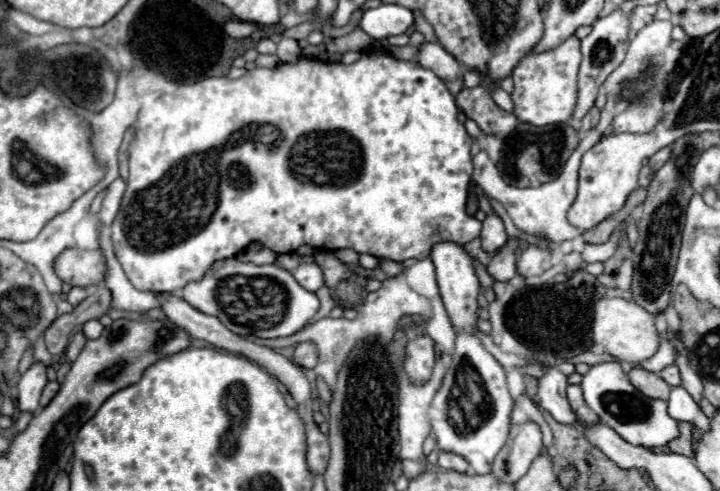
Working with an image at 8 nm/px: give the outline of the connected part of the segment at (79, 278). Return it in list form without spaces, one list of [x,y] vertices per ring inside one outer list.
[[[66,249],[54,261],[56,275],[68,283],[78,287],[88,287],[104,279],[104,257],[102,251],[82,251],[82,249]]]

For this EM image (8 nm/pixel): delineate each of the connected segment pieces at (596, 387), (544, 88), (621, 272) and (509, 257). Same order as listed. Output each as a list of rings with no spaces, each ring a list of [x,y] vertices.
[[[618,361],[592,365],[588,369],[588,373],[582,375],[580,387],[584,391],[586,405],[600,417],[600,421],[604,421],[608,427],[612,427],[628,443],[654,449],[654,447],[664,447],[672,439],[678,437],[678,423],[676,423],[676,419],[672,419],[668,415],[666,401],[648,399],[646,395],[642,395],[628,381],[628,375],[622,371]]]
[[[568,37],[564,43],[550,51],[528,53],[514,69],[514,115],[530,125],[550,125],[550,123],[566,123],[572,117],[576,105],[576,73],[580,65],[580,41],[576,37]]]
[[[626,259],[626,261],[620,265],[620,269],[614,273],[614,279],[616,279],[618,289],[630,289],[630,285],[632,285],[632,273],[634,273],[632,261]]]
[[[512,237],[488,263],[488,273],[494,281],[508,281],[516,275],[516,251],[520,249],[520,239]]]

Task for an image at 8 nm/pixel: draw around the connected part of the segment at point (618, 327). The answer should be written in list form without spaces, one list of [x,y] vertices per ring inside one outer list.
[[[604,297],[594,305],[592,339],[600,349],[610,353],[618,361],[628,361],[628,363],[636,365],[636,363],[650,359],[658,351],[662,335],[656,329],[656,319],[652,317],[652,313],[648,313],[634,301],[626,301],[626,299],[618,299],[618,297],[614,297],[614,299]]]

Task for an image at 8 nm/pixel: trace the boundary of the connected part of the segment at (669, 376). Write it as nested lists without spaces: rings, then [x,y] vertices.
[[[668,365],[666,369],[660,371],[660,377],[668,383],[668,385],[680,385],[680,373],[678,373],[678,367],[676,365]]]

